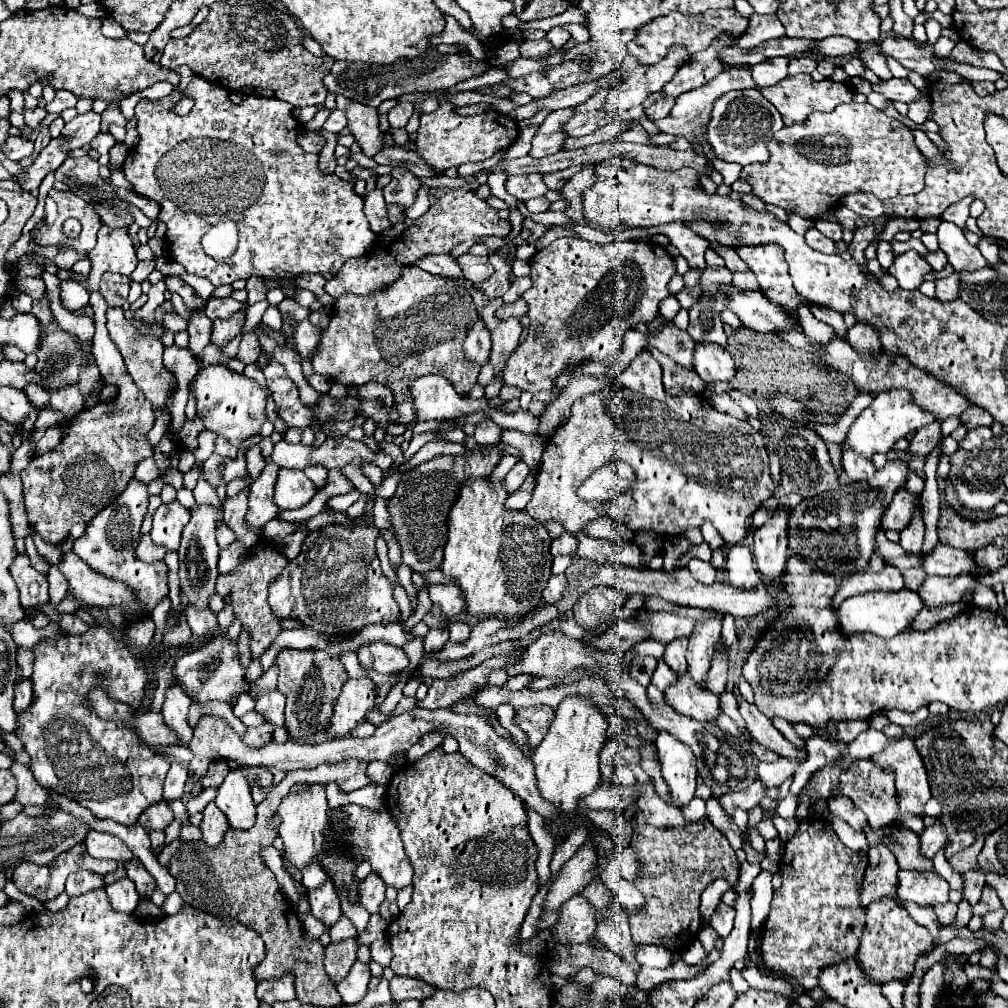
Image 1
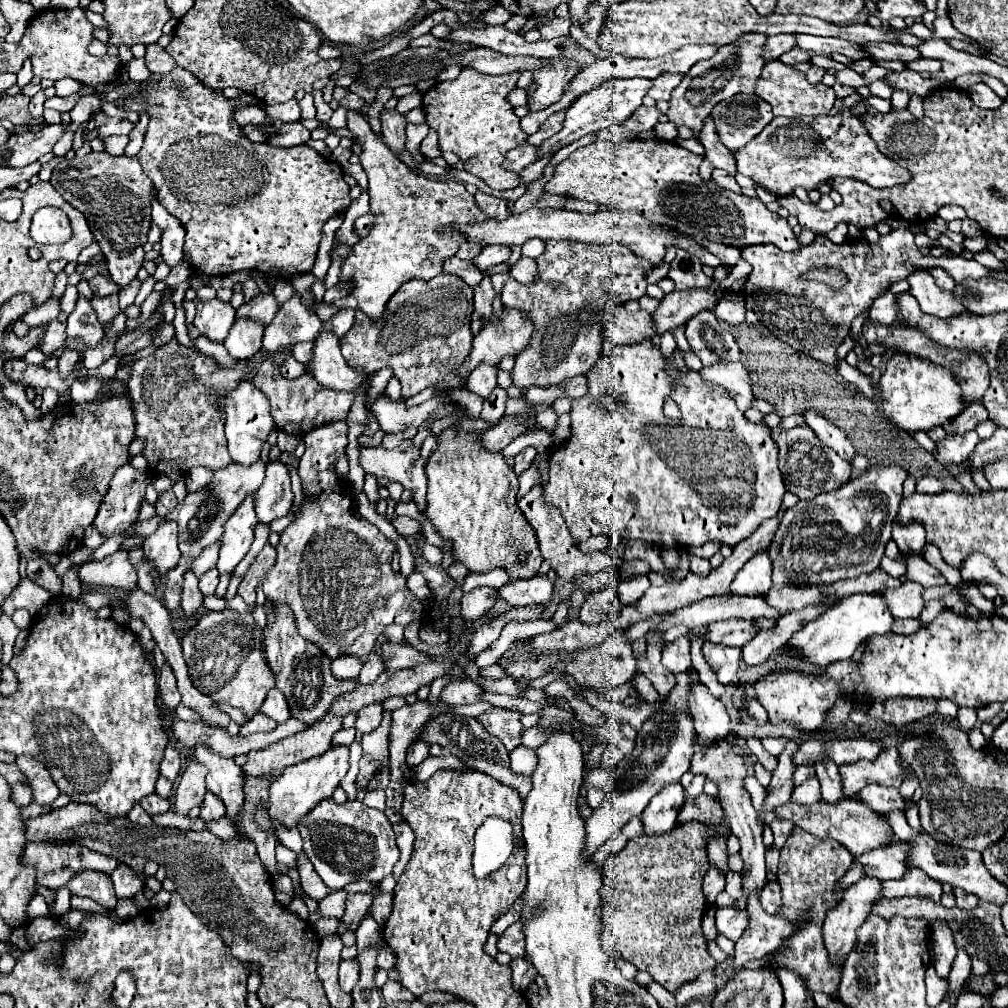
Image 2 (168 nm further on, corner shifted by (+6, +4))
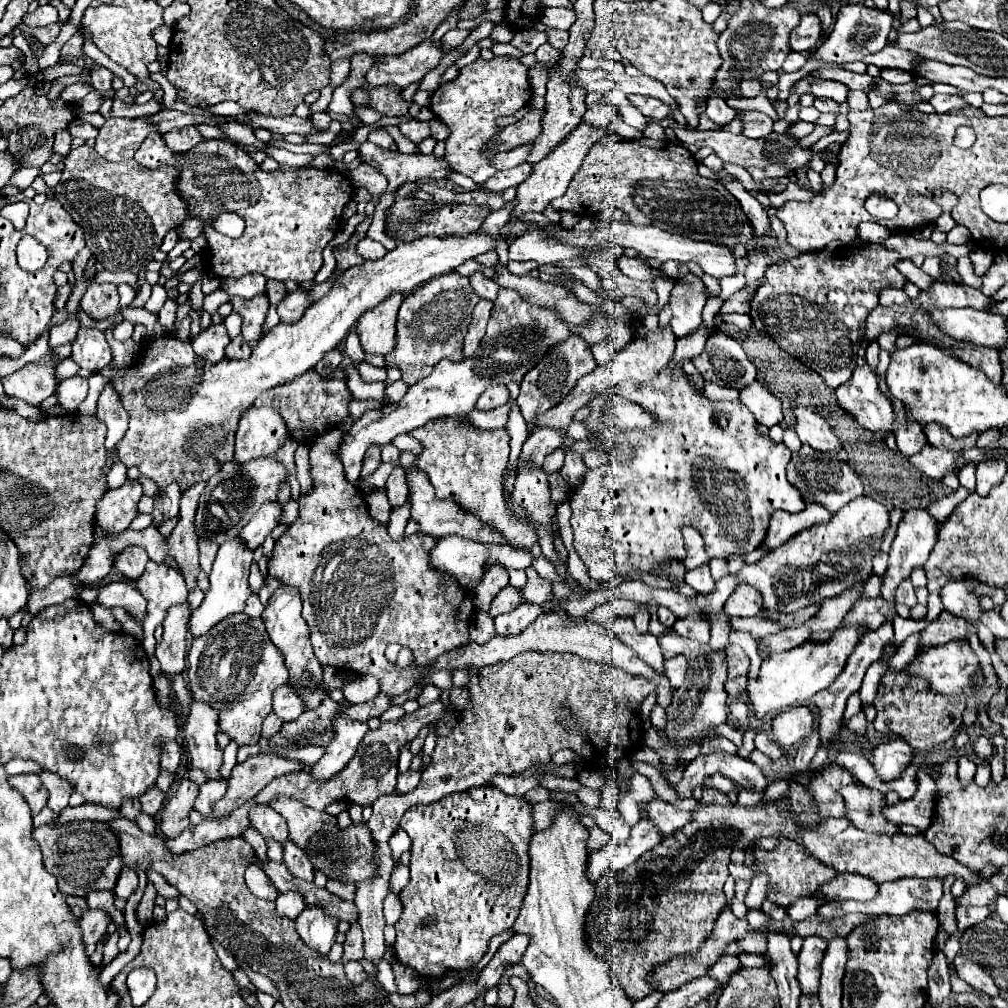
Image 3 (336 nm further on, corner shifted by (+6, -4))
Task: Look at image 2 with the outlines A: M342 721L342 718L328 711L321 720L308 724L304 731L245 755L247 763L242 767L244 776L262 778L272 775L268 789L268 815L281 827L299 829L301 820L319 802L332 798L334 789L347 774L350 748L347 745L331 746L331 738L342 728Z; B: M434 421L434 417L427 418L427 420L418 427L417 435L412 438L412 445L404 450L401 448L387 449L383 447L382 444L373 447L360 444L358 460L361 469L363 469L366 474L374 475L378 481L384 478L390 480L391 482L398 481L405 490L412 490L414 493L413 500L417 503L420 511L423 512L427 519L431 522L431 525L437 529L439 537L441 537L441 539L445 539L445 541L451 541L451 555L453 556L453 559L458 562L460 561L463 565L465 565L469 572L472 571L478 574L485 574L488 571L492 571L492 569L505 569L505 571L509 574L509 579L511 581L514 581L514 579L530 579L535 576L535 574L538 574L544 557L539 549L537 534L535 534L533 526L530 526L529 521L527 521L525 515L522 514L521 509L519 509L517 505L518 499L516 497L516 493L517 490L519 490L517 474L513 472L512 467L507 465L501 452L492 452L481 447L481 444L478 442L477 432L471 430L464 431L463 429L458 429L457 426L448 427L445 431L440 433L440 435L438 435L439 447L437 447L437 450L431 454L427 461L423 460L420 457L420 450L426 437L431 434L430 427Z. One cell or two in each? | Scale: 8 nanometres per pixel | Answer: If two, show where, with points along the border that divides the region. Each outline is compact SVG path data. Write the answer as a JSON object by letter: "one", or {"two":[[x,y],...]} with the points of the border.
{"A":{"two":[[332,747],[329,747],[321,754],[287,766],[280,774],[273,777]]},"B":{"two":[[426,461],[424,468],[427,490],[425,493],[424,512]]}}

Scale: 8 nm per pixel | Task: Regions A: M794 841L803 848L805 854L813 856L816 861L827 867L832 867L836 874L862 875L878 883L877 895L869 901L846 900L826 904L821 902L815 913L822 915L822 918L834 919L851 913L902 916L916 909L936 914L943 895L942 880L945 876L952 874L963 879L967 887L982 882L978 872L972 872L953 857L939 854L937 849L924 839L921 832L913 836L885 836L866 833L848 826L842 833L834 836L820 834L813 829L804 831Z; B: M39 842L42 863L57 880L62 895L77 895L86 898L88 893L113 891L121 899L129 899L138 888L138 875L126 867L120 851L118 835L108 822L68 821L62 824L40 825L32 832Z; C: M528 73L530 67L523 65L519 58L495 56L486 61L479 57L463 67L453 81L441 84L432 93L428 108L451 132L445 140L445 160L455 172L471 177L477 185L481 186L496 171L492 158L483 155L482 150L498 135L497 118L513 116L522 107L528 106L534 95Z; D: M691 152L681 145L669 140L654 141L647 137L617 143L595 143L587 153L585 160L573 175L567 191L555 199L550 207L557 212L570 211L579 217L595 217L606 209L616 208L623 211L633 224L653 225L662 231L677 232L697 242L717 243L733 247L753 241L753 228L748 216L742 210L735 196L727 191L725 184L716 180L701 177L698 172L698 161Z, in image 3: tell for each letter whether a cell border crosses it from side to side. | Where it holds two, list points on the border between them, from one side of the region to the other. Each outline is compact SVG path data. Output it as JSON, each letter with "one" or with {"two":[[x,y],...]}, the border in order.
{"A":{"two":[[941,880],[933,877],[915,876],[897,878],[878,884]]},"B":{"two":[[124,865],[118,874],[112,890]]},"C":"one","D":"one"}

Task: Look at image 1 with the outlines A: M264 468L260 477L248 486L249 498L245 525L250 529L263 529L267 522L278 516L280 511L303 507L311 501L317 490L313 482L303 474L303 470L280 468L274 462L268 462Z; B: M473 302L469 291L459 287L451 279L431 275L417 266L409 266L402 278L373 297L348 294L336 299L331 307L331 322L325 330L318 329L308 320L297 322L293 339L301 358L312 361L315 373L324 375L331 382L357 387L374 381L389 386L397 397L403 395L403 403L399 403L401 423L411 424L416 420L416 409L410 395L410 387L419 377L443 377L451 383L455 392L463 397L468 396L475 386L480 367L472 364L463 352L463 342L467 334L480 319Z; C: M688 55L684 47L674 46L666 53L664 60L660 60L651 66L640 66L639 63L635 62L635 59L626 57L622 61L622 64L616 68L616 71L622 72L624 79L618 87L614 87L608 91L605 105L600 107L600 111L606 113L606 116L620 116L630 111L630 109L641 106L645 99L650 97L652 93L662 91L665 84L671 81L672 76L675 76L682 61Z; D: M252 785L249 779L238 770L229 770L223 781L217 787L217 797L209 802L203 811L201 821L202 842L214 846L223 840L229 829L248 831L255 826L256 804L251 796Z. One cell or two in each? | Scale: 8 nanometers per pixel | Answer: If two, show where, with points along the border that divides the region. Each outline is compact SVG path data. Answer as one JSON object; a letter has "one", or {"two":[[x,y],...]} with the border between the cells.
{"A":{"two":[[279,467],[271,496],[279,512]]},"B":{"two":[[322,330],[318,347],[312,360]]},"C":"one","D":{"two":[[214,801],[216,806],[226,816],[230,828]]}}

